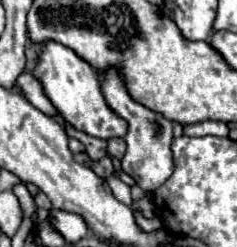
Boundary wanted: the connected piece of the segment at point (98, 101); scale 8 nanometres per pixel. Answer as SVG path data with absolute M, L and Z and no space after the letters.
M47 42L39 54L37 68L33 70L33 74L41 80L45 94L49 96L53 106L77 130L83 130L83 132L103 138L103 140L127 134L129 124L121 116L117 116L105 102L105 96L101 92L101 80L99 80L97 72L85 60L81 60L71 48L57 44L57 42Z

